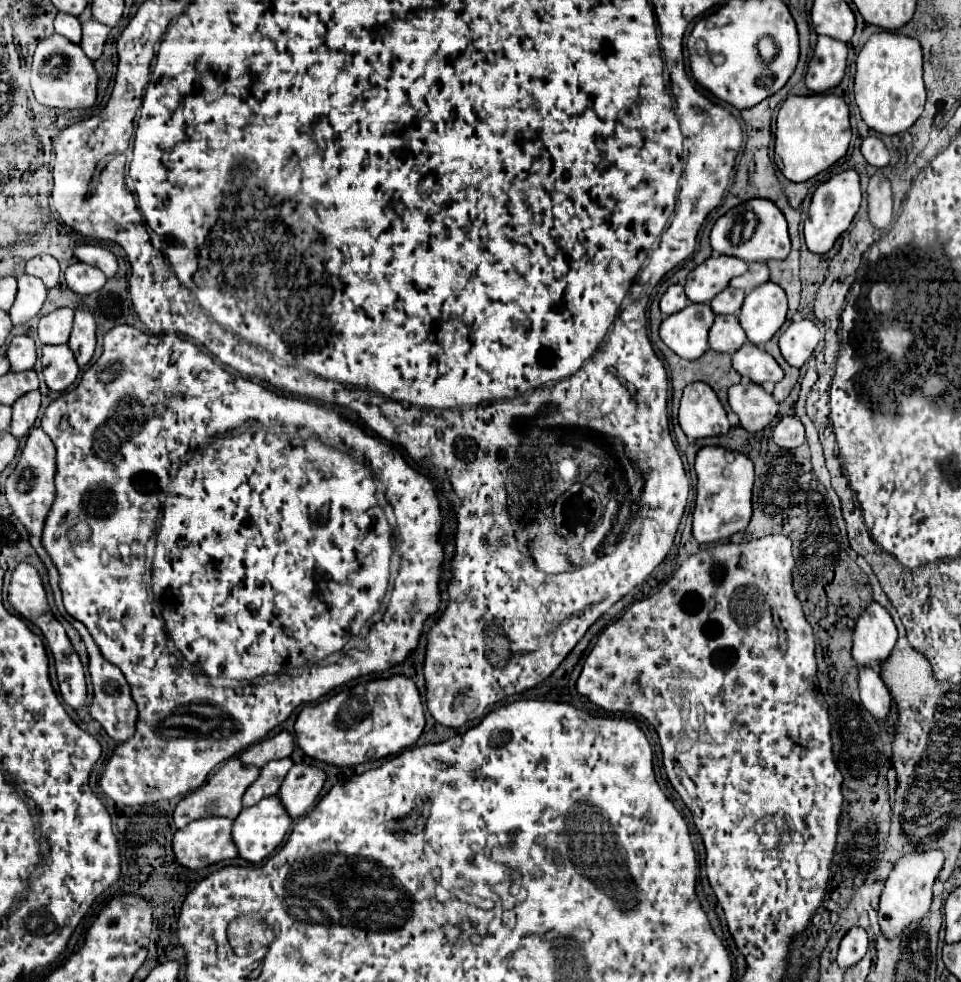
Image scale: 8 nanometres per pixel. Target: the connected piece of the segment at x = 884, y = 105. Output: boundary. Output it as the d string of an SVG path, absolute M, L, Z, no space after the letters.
M875 33L857 55L855 69L855 103L865 125L881 135L897 135L907 131L923 113L923 51L917 39L897 33Z

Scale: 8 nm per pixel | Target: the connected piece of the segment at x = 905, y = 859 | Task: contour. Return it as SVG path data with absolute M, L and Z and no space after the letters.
M931 849L923 853L907 853L895 861L879 901L879 923L887 937L901 935L909 923L919 921L927 915L931 905L931 887L941 867L943 867L943 853L939 849Z

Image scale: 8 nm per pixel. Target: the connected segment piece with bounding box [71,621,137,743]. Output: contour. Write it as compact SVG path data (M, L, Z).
M71 621L71 625L79 631L83 643L87 647L87 653L89 653L89 675L91 675L91 683L93 683L93 701L89 705L89 715L93 721L97 721L107 731L107 735L111 739L115 739L117 743L123 743L135 731L135 721L137 721L137 709L135 709L135 703L131 701L129 685L127 685L123 673L103 659L99 647L91 639L85 625L79 621Z

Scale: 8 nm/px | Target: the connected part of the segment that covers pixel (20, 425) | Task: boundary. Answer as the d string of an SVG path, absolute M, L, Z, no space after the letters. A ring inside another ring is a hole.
M31 391L31 393L23 395L13 405L13 421L11 421L11 427L9 427L9 433L13 437L21 439L29 433L29 429L33 427L33 423L37 419L39 405L41 405L41 393L39 391Z

